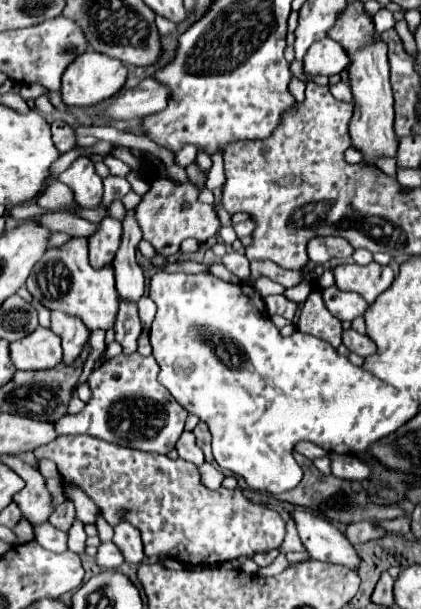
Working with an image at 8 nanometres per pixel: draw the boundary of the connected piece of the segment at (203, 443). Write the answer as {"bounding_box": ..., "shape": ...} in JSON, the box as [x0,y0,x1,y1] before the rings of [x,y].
{"bounding_box":[194,423,216,465],"shape":[[[198,423],[198,427],[194,429],[194,437],[196,437],[196,443],[198,447],[204,451],[204,457],[208,463],[216,465],[214,457],[212,457],[212,451],[210,451],[210,433],[208,433],[208,427],[204,427],[202,423]]]}

